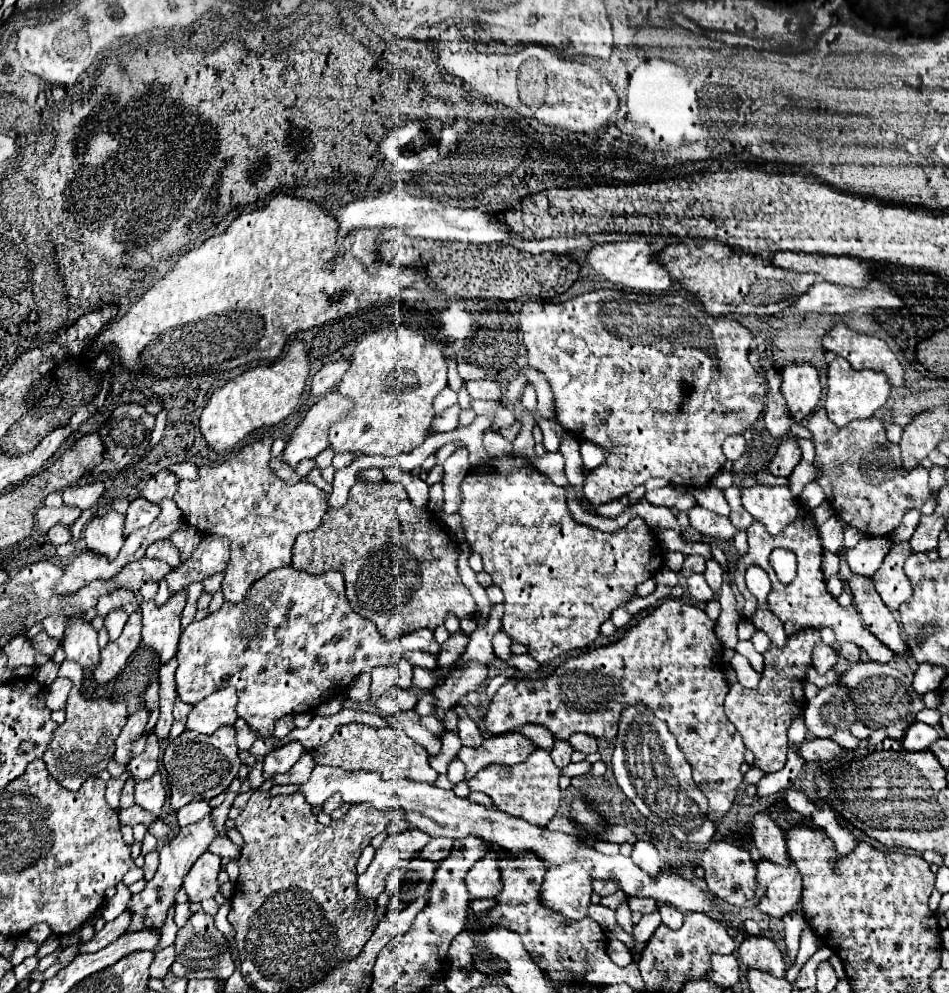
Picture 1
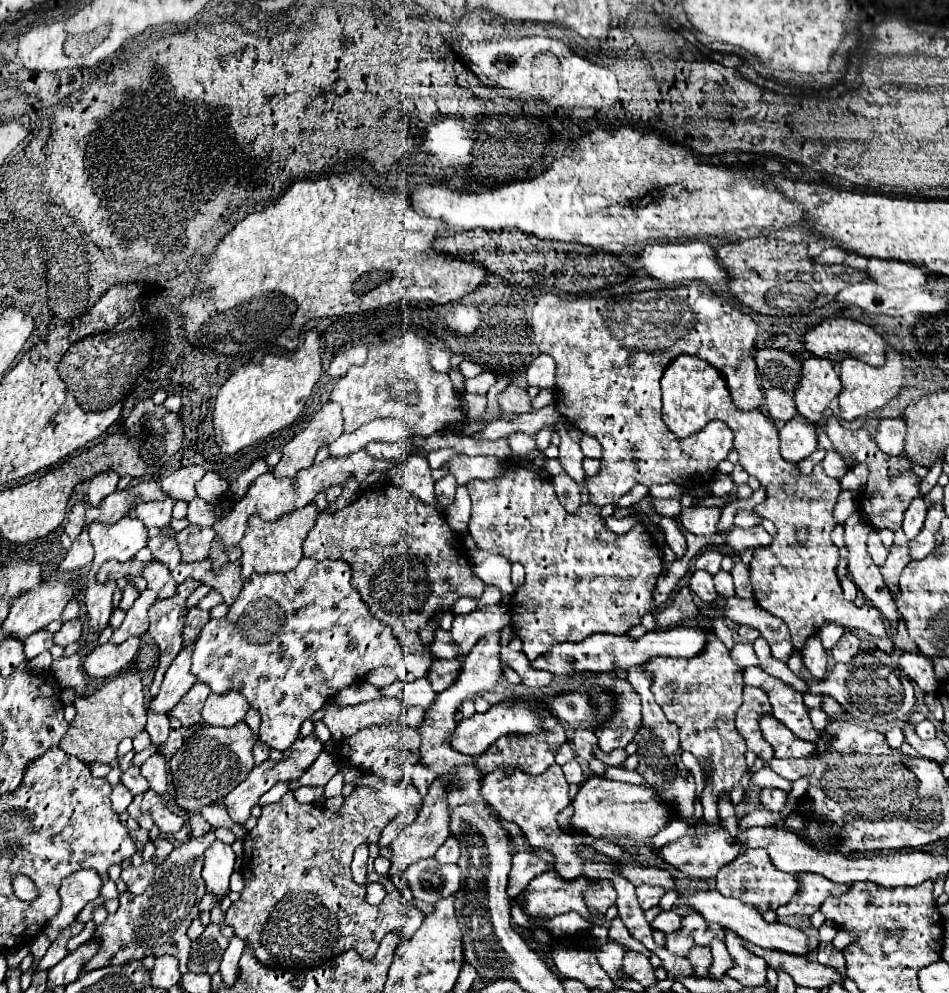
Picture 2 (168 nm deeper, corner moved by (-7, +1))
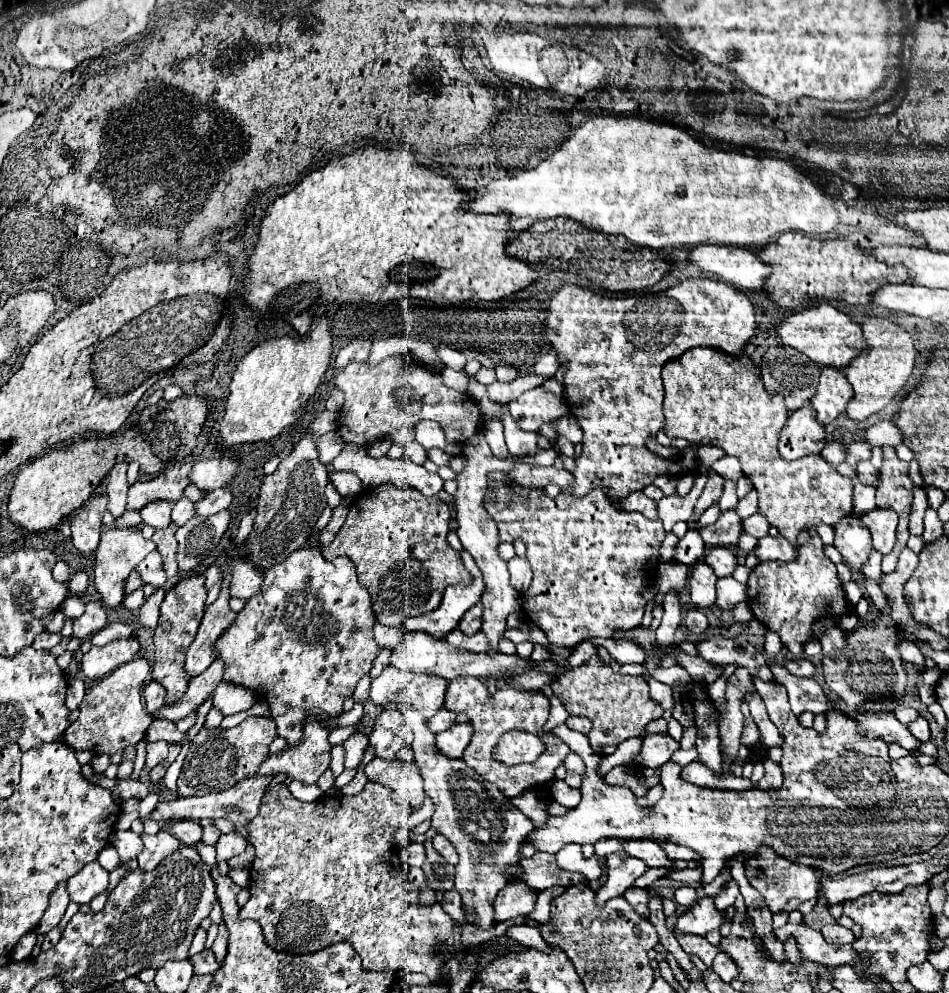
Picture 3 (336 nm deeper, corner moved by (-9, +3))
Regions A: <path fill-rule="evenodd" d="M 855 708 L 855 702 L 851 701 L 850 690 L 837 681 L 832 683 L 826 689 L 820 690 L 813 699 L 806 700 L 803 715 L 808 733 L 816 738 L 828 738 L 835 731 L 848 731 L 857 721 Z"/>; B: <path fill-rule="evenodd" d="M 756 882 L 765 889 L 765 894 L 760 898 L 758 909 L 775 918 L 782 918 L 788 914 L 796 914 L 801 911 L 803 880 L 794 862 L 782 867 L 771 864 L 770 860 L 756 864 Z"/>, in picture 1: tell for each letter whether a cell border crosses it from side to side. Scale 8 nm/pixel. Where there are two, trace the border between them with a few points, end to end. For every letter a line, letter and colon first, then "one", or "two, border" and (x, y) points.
A: one
B: one

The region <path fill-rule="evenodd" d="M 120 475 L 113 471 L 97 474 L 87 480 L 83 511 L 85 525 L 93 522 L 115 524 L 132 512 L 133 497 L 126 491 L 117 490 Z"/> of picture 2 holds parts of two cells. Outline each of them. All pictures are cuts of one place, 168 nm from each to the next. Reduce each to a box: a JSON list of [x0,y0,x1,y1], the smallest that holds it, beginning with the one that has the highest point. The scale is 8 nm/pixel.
[[84,471,120,505],[83,490,133,525]]

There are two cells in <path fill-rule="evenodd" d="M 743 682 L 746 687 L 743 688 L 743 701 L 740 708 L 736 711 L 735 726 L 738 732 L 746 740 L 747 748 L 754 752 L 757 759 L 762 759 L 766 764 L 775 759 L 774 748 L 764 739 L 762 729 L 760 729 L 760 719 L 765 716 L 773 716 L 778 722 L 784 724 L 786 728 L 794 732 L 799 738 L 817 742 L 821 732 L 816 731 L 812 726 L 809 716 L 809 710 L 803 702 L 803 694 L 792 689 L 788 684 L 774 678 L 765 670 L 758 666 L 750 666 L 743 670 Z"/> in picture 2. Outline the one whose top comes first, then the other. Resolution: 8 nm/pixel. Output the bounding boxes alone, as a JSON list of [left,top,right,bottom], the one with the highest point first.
[[743,666,821,742],[735,685,775,764]]

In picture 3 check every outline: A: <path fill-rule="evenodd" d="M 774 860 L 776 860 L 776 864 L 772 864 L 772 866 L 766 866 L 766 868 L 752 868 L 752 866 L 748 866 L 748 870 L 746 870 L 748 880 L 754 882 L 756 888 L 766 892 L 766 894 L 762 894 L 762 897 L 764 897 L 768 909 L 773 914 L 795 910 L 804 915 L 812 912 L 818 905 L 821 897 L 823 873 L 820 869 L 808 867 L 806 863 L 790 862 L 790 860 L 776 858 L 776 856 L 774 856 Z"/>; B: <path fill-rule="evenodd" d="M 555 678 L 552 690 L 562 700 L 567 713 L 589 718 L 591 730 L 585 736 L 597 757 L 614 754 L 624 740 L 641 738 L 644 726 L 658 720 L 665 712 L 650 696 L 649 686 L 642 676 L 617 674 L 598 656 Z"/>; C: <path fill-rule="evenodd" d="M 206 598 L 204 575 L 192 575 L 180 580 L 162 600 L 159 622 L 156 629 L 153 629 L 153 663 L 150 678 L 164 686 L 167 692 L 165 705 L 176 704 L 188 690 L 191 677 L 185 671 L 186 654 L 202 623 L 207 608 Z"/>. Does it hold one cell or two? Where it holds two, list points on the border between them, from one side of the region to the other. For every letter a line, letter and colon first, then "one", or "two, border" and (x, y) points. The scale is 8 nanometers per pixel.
A: one
B: one
C: one

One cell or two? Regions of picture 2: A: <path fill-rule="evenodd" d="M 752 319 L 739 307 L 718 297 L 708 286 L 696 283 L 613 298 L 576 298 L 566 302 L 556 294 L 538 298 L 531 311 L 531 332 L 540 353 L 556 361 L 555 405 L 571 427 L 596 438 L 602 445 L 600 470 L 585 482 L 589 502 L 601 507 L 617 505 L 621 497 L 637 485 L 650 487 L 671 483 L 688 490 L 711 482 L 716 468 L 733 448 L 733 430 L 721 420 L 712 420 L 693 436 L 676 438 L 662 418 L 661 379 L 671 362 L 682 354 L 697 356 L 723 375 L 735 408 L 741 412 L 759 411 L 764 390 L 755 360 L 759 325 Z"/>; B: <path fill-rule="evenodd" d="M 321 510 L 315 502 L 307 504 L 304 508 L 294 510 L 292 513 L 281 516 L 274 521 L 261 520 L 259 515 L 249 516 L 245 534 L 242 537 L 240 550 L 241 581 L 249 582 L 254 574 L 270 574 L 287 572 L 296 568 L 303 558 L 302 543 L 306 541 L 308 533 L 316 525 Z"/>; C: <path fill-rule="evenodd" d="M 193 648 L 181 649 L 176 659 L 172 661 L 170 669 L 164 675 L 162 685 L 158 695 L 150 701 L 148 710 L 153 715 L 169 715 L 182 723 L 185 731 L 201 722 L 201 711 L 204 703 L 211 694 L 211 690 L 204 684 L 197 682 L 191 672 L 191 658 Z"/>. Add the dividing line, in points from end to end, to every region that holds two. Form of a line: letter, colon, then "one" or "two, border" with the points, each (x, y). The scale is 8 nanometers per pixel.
A: one
B: one
C: two, border (196, 681), (179, 699), (169, 714)

